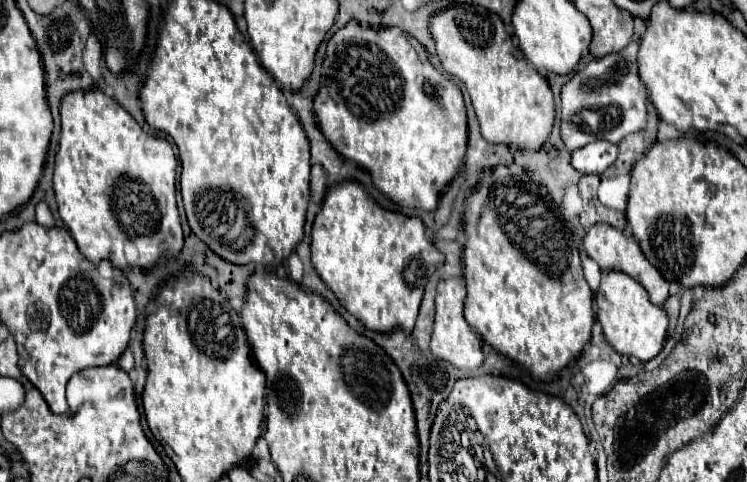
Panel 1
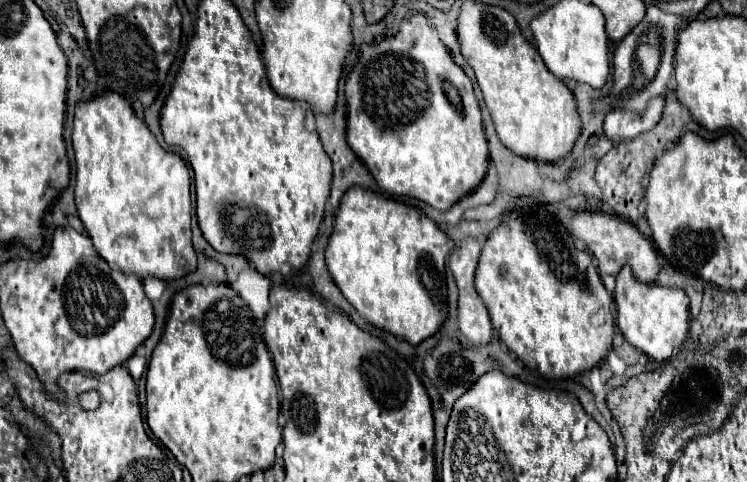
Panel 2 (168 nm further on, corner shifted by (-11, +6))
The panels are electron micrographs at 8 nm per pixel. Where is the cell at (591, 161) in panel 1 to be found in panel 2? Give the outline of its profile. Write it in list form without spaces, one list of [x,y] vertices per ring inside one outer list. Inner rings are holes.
[[[658,97],[648,105],[648,111],[642,115],[634,115],[634,113],[628,115],[620,109],[608,113],[604,119],[604,135],[612,143],[624,143],[634,139],[636,135],[652,129],[660,121],[662,105],[664,105],[664,97]]]

